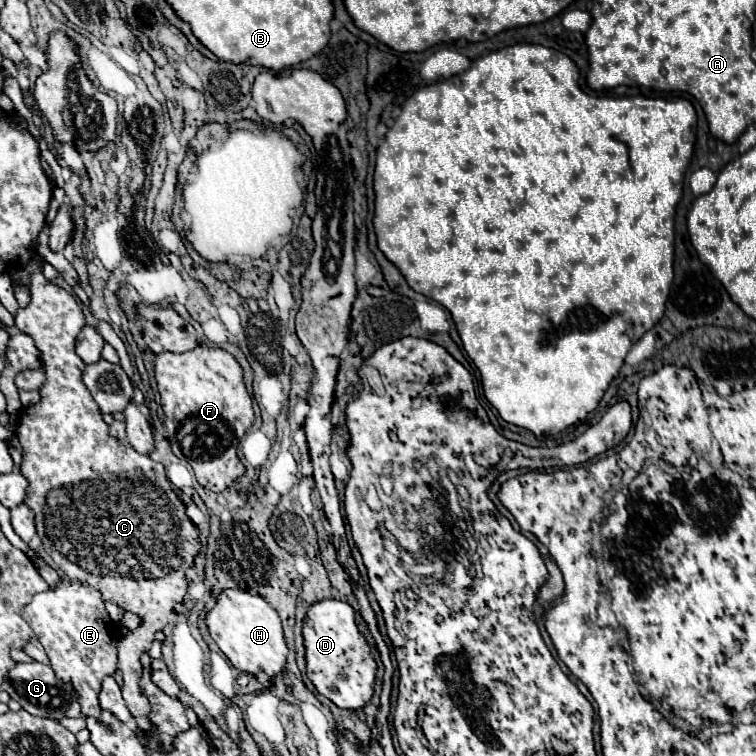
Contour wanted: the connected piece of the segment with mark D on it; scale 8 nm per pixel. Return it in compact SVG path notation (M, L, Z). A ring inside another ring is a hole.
M337 599L319 601L309 607L303 623L307 675L315 689L341 709L361 709L373 697L377 663L357 627L355 609Z

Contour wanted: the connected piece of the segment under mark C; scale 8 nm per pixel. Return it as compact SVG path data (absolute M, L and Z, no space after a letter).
M33 261L25 267L25 271L31 273L31 303L27 309L19 309L15 315L15 325L19 331L33 337L37 349L41 351L41 361L47 375L47 383L39 389L39 403L21 411L15 429L23 447L21 473L29 481L25 503L35 513L37 535L43 543L43 549L69 577L69 581L79 581L99 589L103 601L111 601L123 611L131 611L141 619L141 625L135 629L135 633L119 641L119 669L123 673L121 691L131 715L137 721L137 727L143 733L157 735L157 727L149 721L151 703L139 687L143 673L141 655L149 653L155 633L169 623L175 605L183 603L185 599L189 587L185 571L199 555L199 533L193 521L187 517L181 497L173 491L173 485L165 475L165 467L147 455L139 455L129 443L109 435L109 425L103 421L99 405L93 401L81 379L87 365L75 353L75 339L85 325L81 305L71 293L47 281Z

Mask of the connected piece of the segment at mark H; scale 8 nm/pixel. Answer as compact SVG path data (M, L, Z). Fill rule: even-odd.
M227 589L219 595L215 607L207 615L207 627L211 637L217 641L219 649L227 655L227 659L239 671L257 675L259 671L275 677L285 671L289 647L283 637L283 627L279 613L253 591L243 589Z

